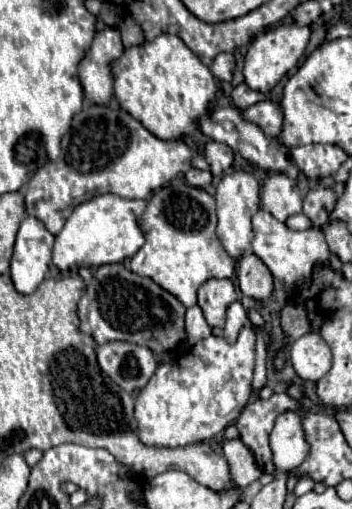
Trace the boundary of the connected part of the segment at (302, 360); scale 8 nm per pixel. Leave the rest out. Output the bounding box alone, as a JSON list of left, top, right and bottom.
[290,332,332,382]

